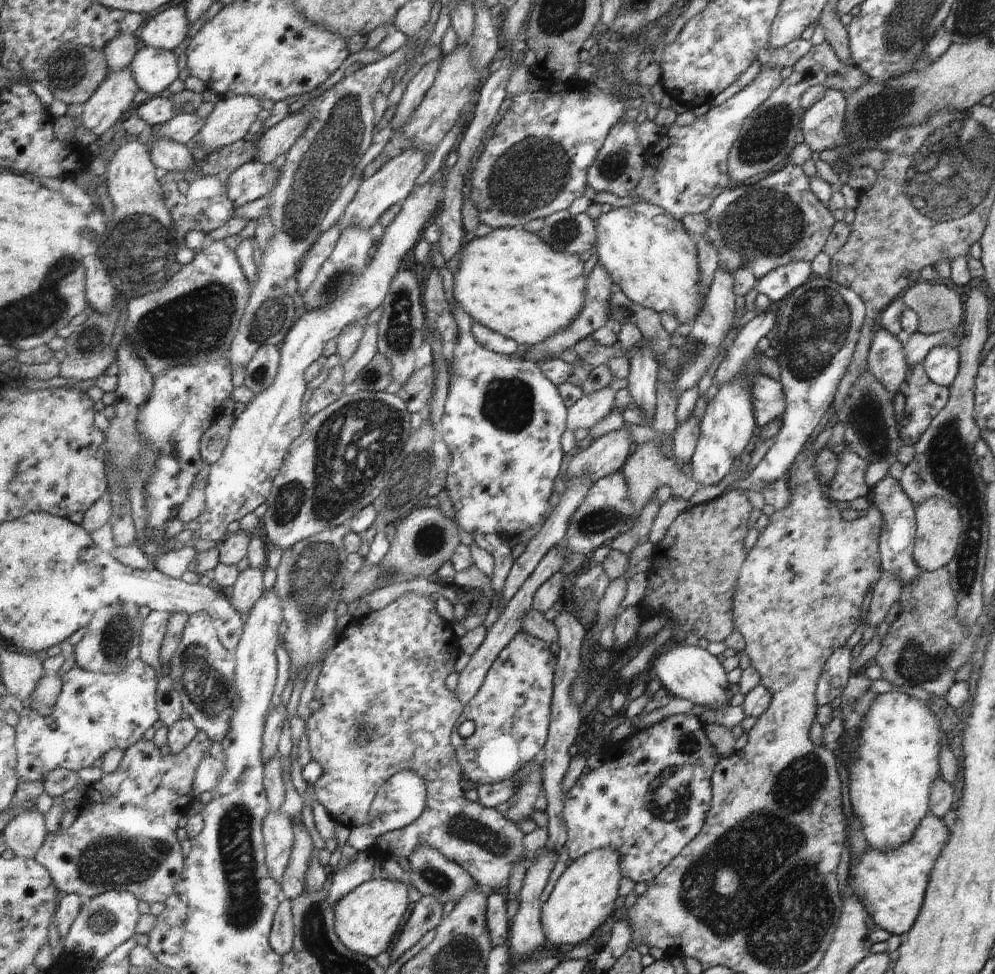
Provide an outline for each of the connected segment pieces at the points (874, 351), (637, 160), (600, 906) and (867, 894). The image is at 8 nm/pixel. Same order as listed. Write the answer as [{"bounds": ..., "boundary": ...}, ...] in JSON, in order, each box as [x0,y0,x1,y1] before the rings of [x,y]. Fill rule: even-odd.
[{"bounds":[867,326,909,396],"boundary":[[[877,326],[873,334],[867,354],[867,372],[893,396],[899,392],[899,384],[907,378],[909,364],[905,360],[903,346],[899,344],[897,336],[885,328]]]},{"bounds":[587,120,645,196],"boundary":[[[619,120],[615,126],[611,126],[603,146],[599,148],[591,168],[587,170],[587,184],[593,192],[609,192],[613,196],[629,196],[639,180],[641,180],[641,172],[645,166],[645,158],[643,158],[645,148],[641,148],[639,140],[637,140],[637,132],[635,132],[635,122],[627,122],[627,120]]]},{"bounds":[543,848,619,950],"boundary":[[[613,848],[593,850],[567,864],[567,870],[561,874],[551,892],[551,898],[543,904],[543,926],[551,944],[559,950],[585,944],[585,938],[589,938],[591,932],[605,922],[605,918],[613,912],[613,900],[617,898],[619,868],[619,852]]]},{"bounds":[849,814,951,936],"boundary":[[[927,814],[919,822],[917,830],[913,832],[913,838],[907,844],[887,852],[867,848],[855,862],[849,862],[851,894],[857,896],[857,900],[861,902],[861,906],[865,908],[865,912],[871,916],[879,930],[897,936],[911,930],[923,906],[929,874],[941,850],[949,842],[949,834],[951,834],[949,828],[945,828],[945,824],[937,816]]]}]

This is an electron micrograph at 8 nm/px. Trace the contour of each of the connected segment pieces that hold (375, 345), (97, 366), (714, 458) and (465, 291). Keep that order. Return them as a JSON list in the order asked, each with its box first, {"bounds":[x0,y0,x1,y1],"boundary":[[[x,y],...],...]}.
[{"bounds":[345,322,379,390],"boundary":[[[379,322],[367,326],[363,342],[359,344],[353,358],[345,364],[345,388],[347,390],[353,390],[359,372],[367,368],[377,354],[379,354]]]},{"bounds":[59,346,119,380],"boundary":[[[107,346],[103,354],[97,356],[83,356],[81,360],[73,360],[69,356],[59,356],[59,376],[63,378],[73,378],[73,380],[89,380],[103,376],[103,372],[119,360],[119,350],[113,346]]]},{"bounds":[691,378,757,486],"boundary":[[[733,378],[731,384],[717,388],[715,396],[707,402],[705,412],[699,420],[699,436],[691,456],[693,480],[699,486],[719,484],[723,476],[727,476],[737,466],[741,452],[745,450],[749,438],[753,436],[753,428],[757,426],[749,398],[751,396],[747,392],[747,384],[743,384],[743,380],[739,378]]]},{"bounds":[455,228,587,348],"boundary":[[[525,228],[493,230],[485,238],[471,238],[461,252],[459,274],[455,278],[455,300],[463,306],[477,324],[493,328],[495,332],[511,338],[519,344],[529,344],[531,348],[547,342],[549,338],[565,332],[585,306],[587,276],[583,274],[583,262],[575,254],[559,252],[539,234],[527,232]]]}]

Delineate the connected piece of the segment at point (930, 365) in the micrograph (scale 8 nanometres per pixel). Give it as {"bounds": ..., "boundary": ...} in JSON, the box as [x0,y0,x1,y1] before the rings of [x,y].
{"bounds":[921,346,959,388],"boundary":[[[935,346],[921,364],[933,384],[949,388],[959,372],[959,350],[951,346]]]}

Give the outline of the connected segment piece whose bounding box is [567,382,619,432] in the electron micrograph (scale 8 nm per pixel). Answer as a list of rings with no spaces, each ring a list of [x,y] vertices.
[[[617,382],[609,384],[607,388],[595,392],[595,394],[589,394],[589,396],[583,396],[579,398],[569,410],[567,410],[567,426],[575,432],[577,428],[591,428],[593,424],[597,424],[599,420],[603,420],[611,408],[615,406],[613,404],[613,398],[615,398],[615,390],[617,390]]]

